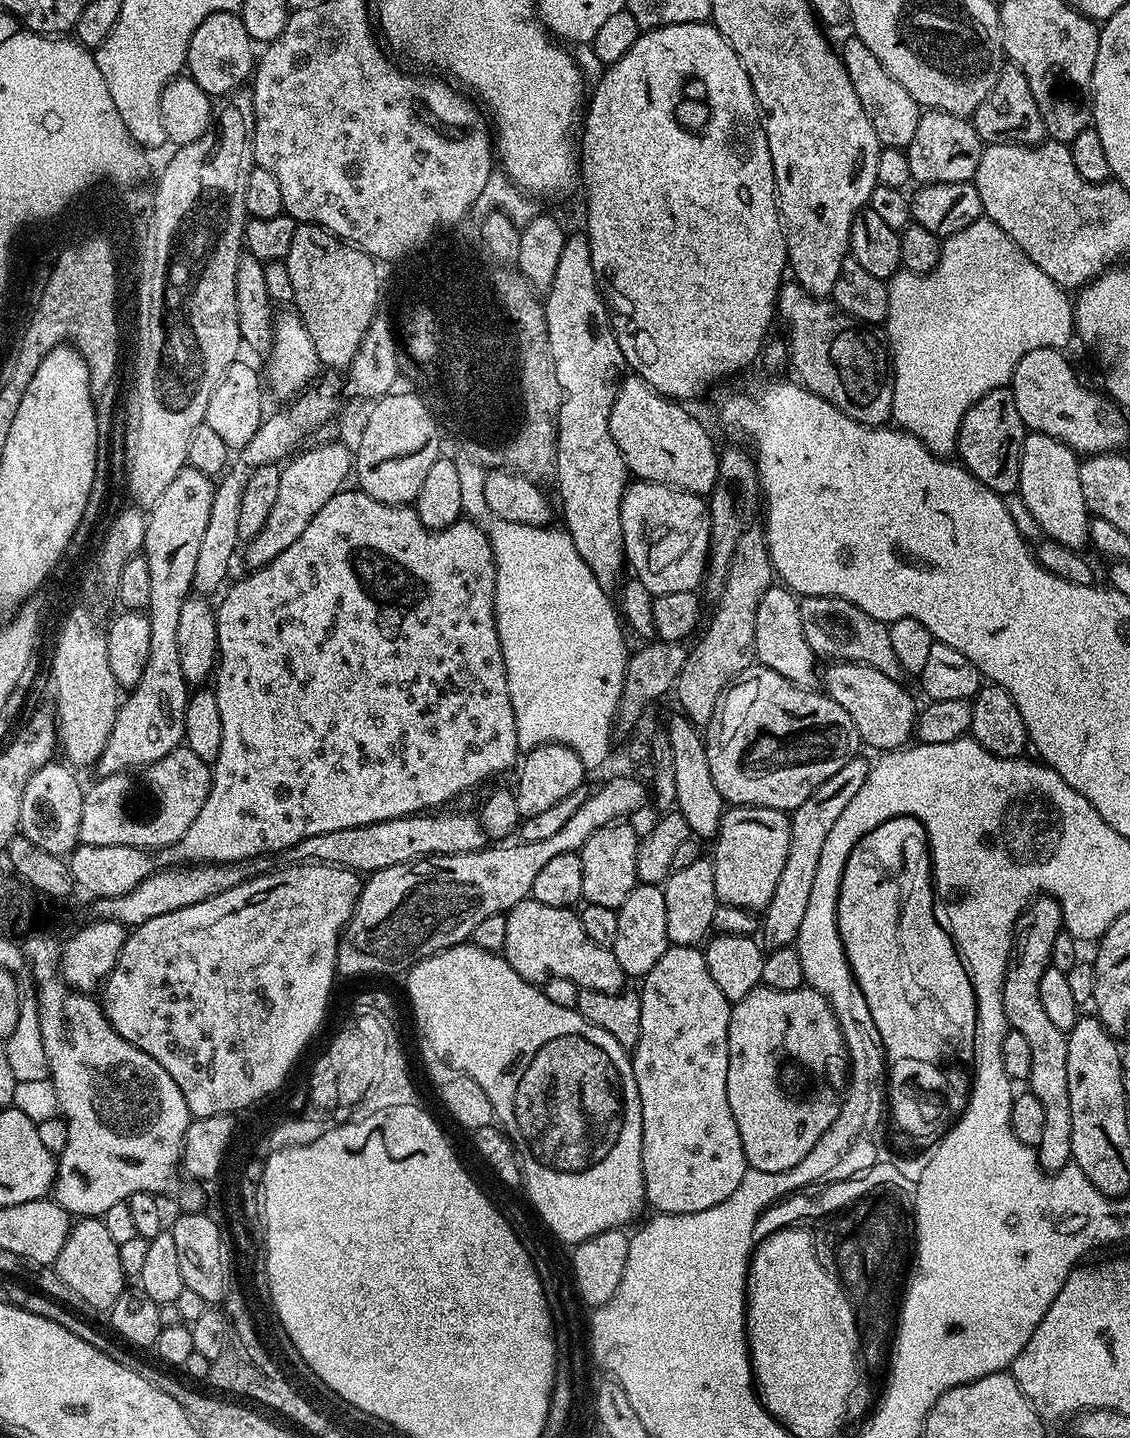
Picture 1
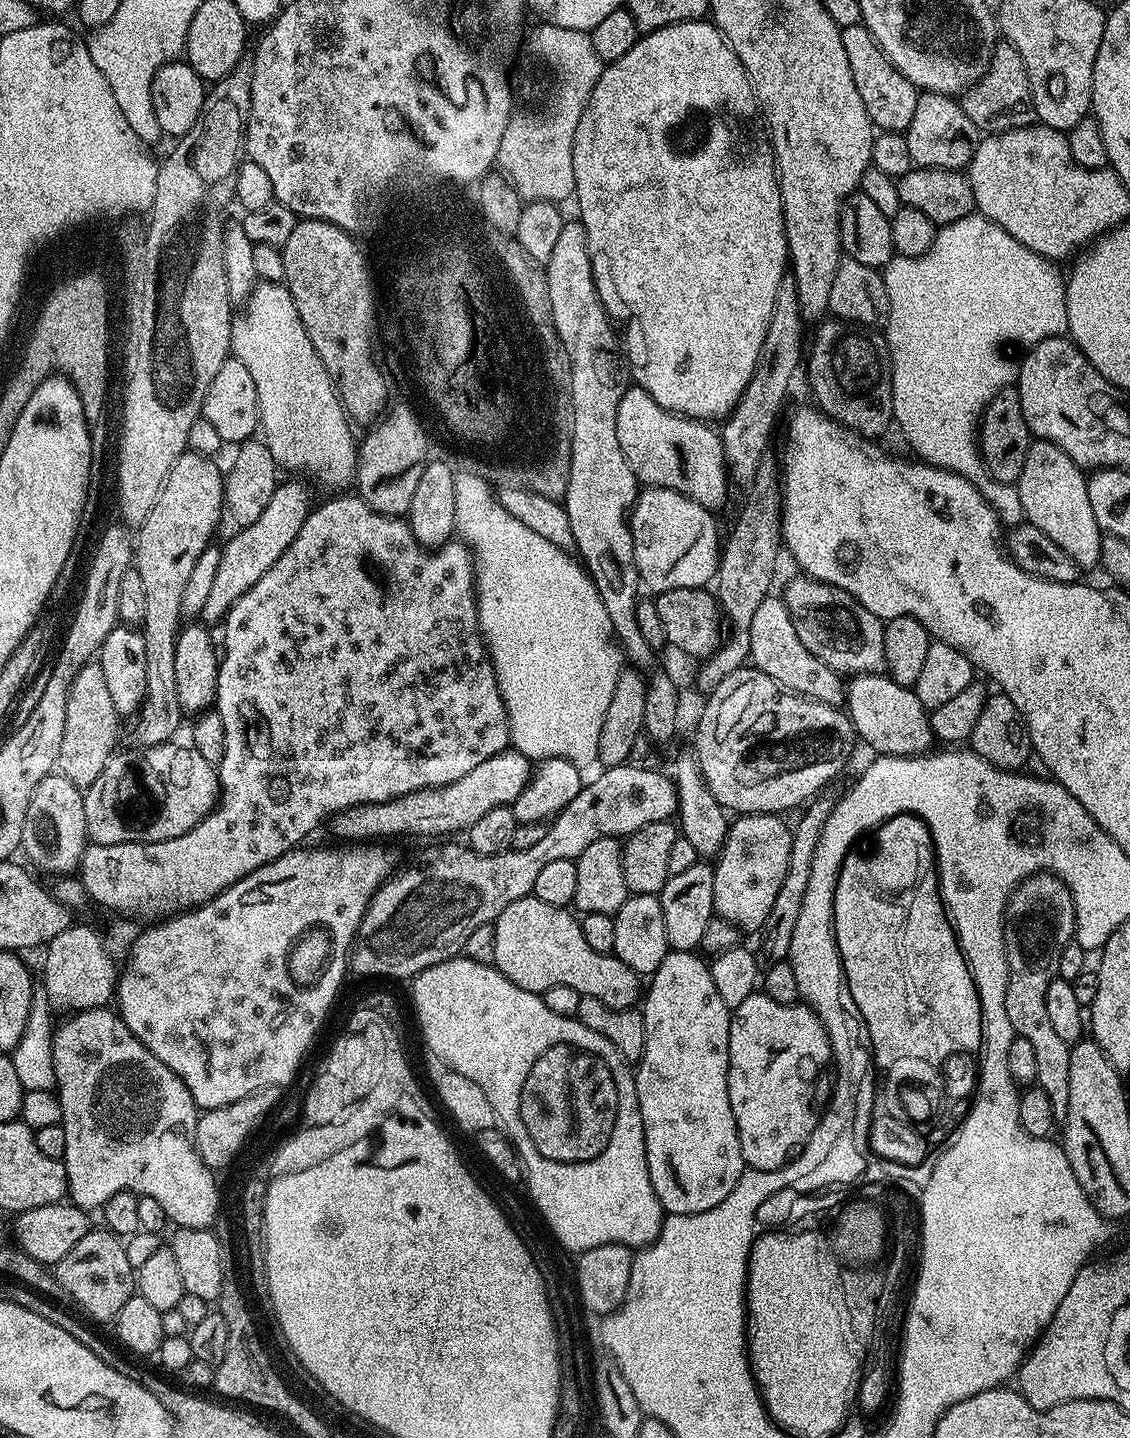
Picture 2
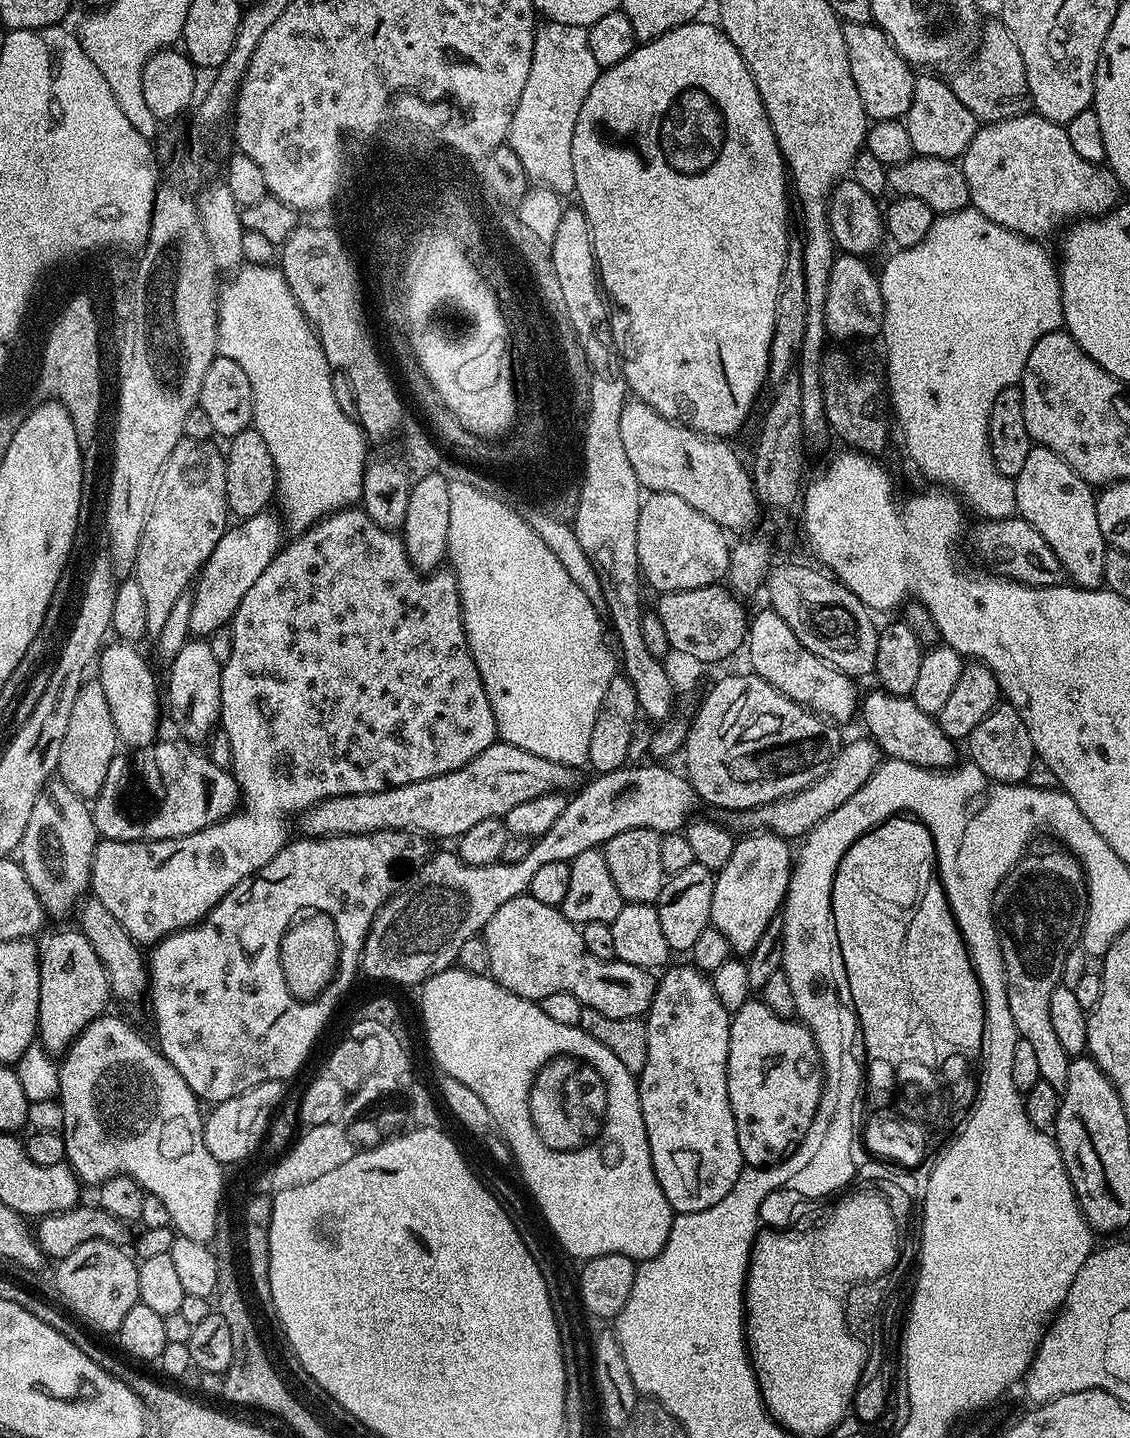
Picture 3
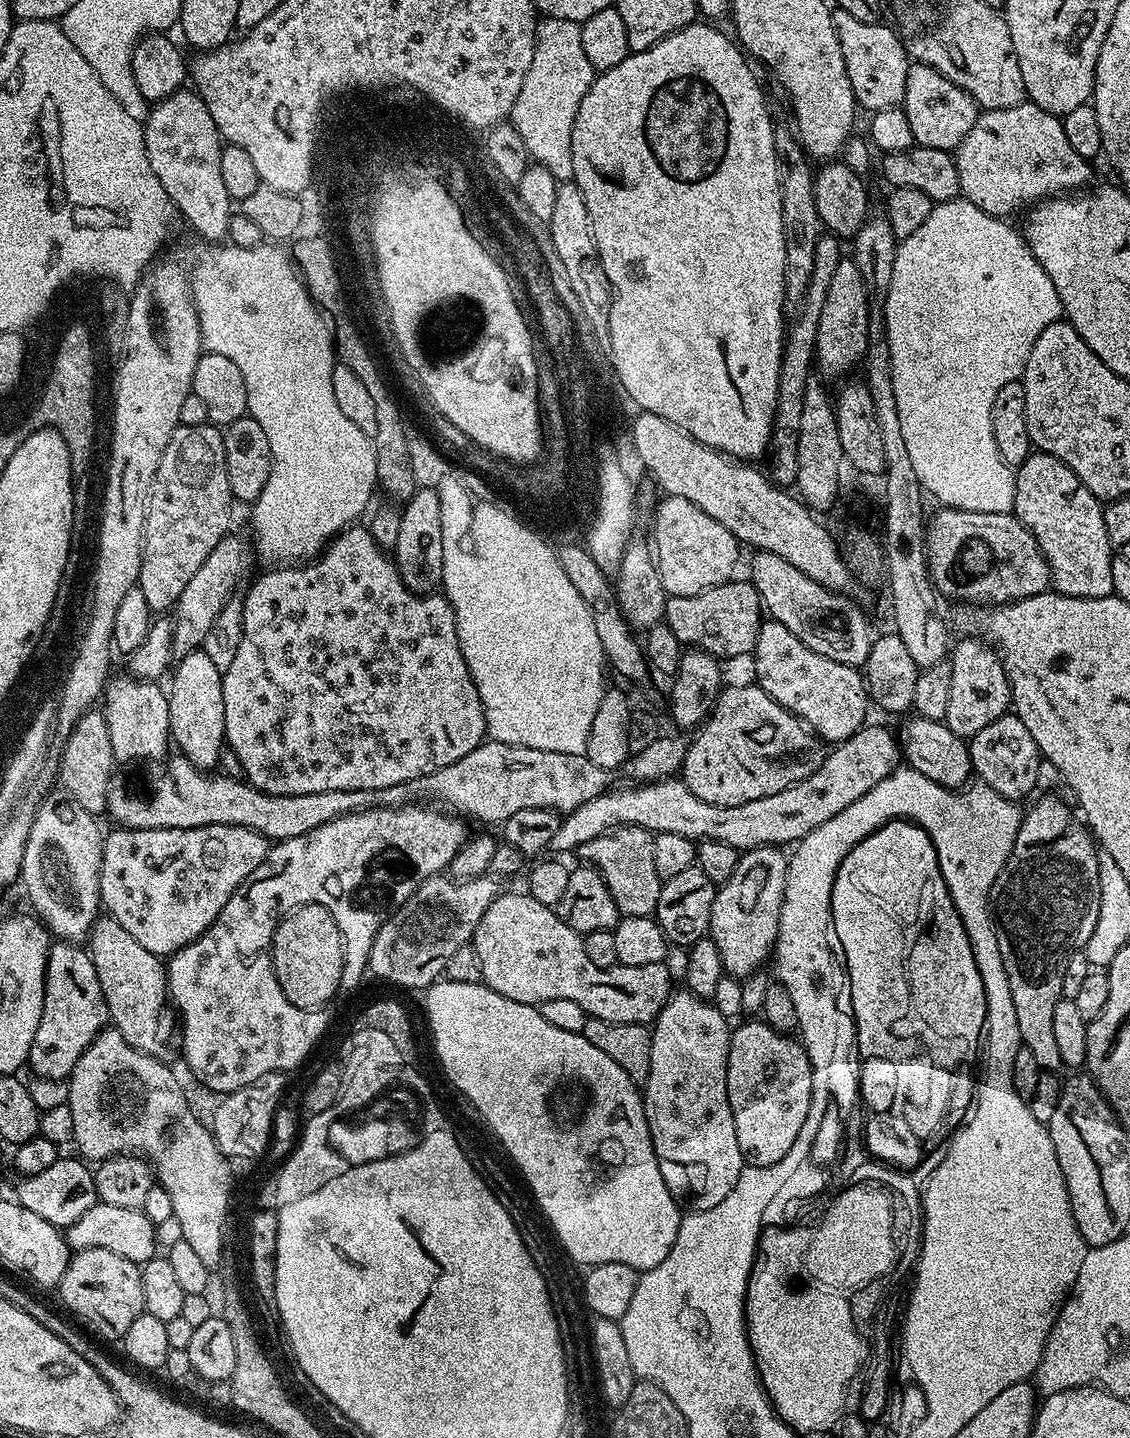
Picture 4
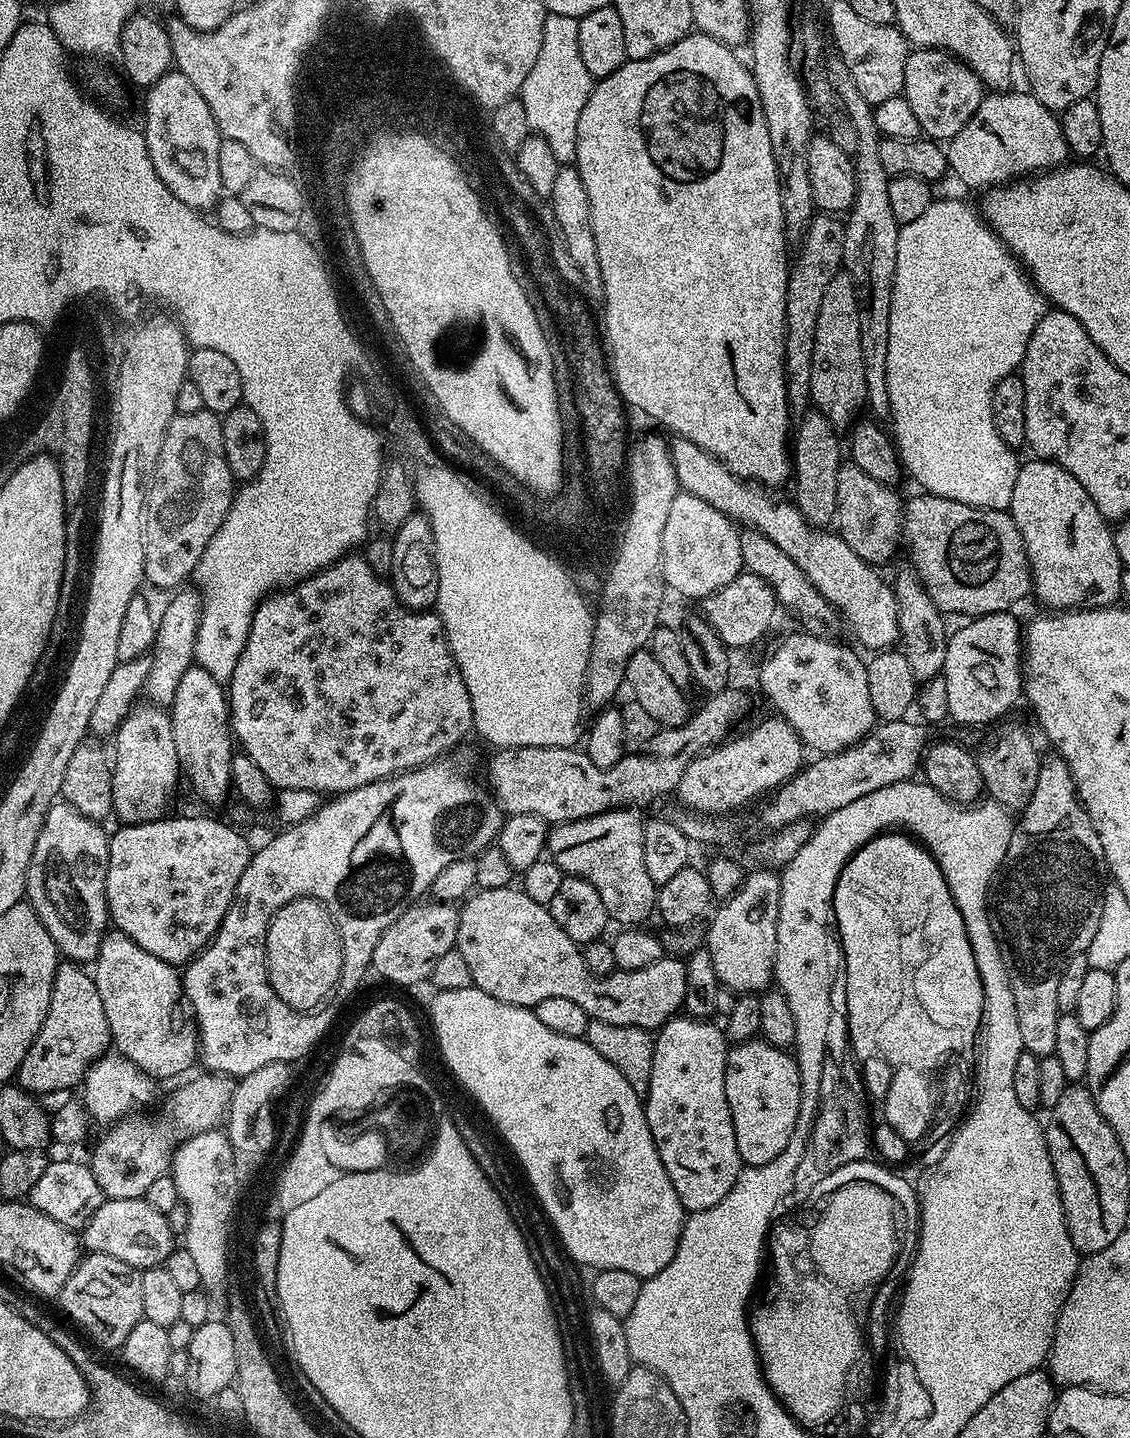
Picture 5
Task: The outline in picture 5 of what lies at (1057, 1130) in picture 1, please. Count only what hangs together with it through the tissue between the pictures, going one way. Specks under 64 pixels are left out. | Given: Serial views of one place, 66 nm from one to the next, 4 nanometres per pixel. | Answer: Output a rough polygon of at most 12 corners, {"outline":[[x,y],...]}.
{"outline":[[1059,754],[988,893],[1024,1051],[1054,1053],[1102,842]]}

